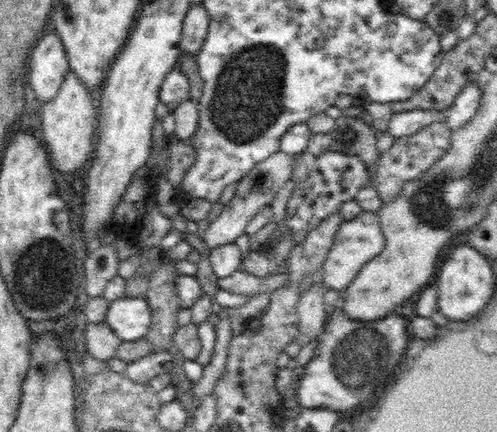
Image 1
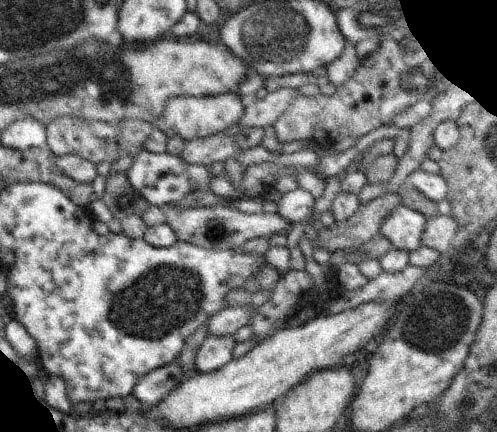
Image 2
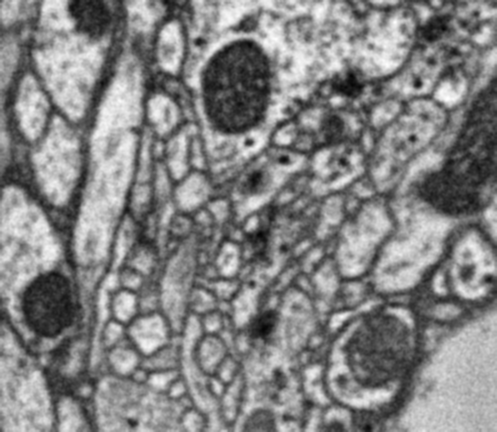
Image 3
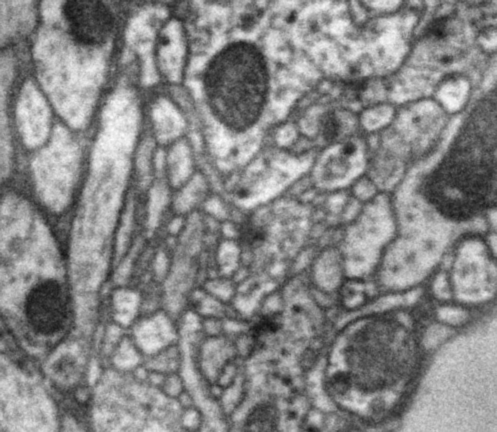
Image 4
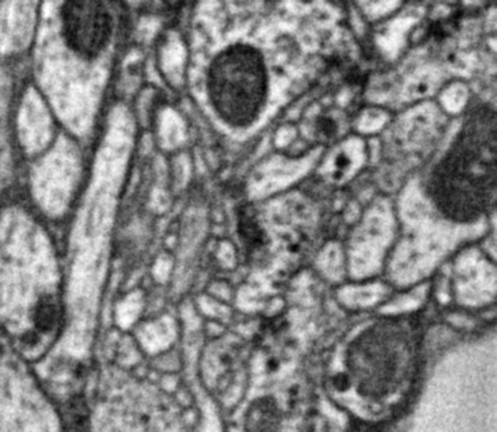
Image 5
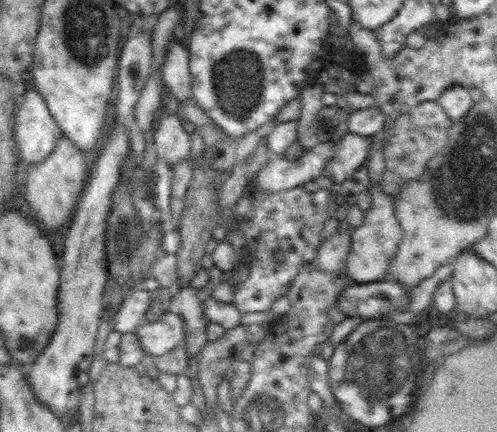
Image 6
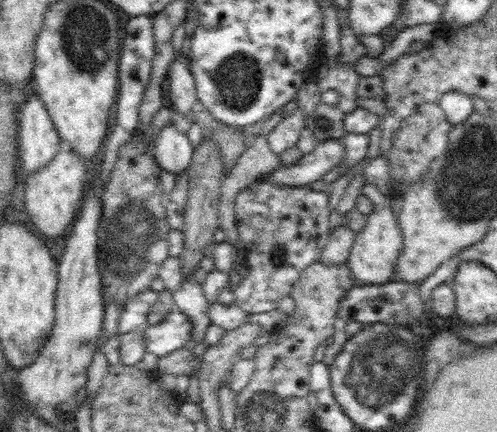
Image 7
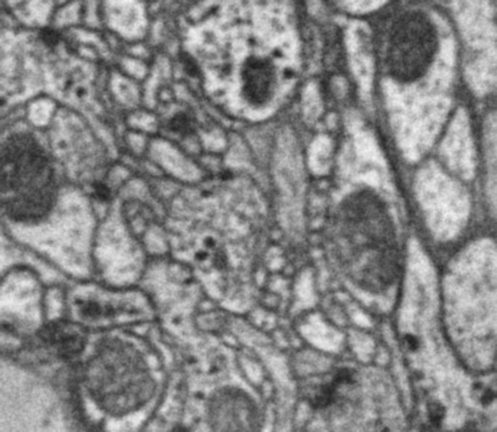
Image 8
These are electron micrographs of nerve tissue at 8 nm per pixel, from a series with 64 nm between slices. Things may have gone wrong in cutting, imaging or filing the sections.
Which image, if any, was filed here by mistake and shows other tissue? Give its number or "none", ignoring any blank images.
none

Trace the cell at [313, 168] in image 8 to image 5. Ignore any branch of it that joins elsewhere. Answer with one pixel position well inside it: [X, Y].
[170, 126]

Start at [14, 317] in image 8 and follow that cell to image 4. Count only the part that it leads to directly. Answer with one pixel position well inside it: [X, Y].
[476, 278]

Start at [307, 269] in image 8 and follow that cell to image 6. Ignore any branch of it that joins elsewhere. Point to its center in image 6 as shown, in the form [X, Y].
[189, 301]

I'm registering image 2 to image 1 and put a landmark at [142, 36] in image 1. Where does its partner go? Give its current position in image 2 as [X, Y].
[193, 418]

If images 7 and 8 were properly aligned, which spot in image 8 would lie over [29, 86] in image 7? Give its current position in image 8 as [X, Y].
[467, 86]

